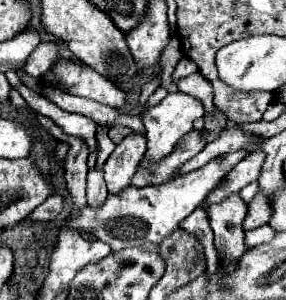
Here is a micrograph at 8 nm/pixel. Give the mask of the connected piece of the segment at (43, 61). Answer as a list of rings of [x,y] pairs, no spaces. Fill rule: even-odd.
[[[53,41],[39,43],[25,63],[25,73],[29,73],[31,77],[41,77],[43,73],[47,73],[57,59],[57,51],[59,51],[59,43]]]

